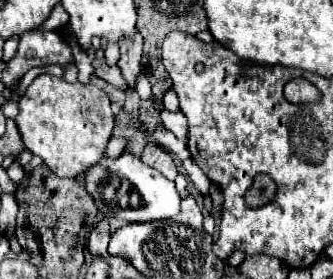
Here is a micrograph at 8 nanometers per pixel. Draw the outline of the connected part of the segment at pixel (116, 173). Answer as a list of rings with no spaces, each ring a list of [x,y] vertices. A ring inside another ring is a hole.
[[[125,152],[115,162],[103,160],[97,166],[91,166],[85,174],[85,188],[95,198],[97,208],[107,218],[117,218],[121,222],[153,222],[175,218],[181,212],[181,194],[175,188],[175,182],[159,174],[155,168],[145,166],[137,156]]]

